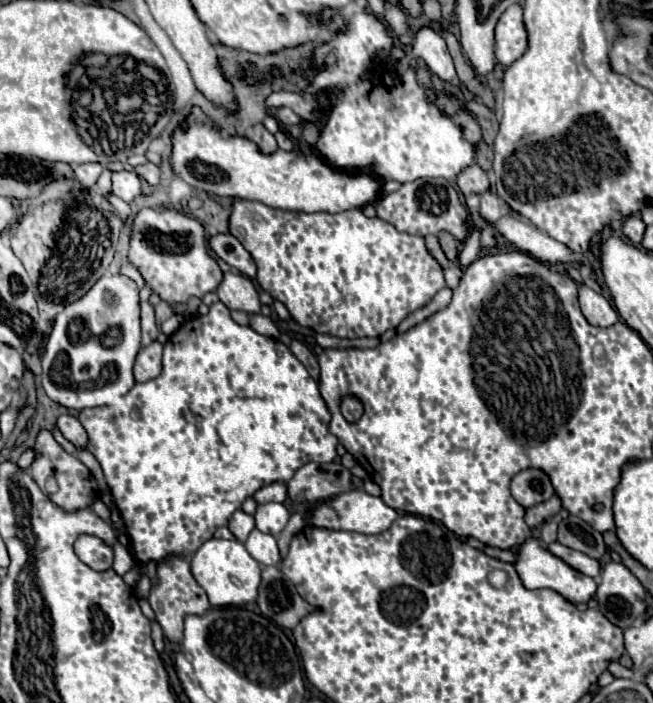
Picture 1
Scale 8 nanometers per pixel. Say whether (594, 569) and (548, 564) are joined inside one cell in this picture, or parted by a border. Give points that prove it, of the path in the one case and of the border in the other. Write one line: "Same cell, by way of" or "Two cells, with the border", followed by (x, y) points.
Two cells, with the border (545, 545), (555, 557), (561, 558), (569, 567), (576, 569), (579, 573), (584, 573), (589, 577), (597, 579)

